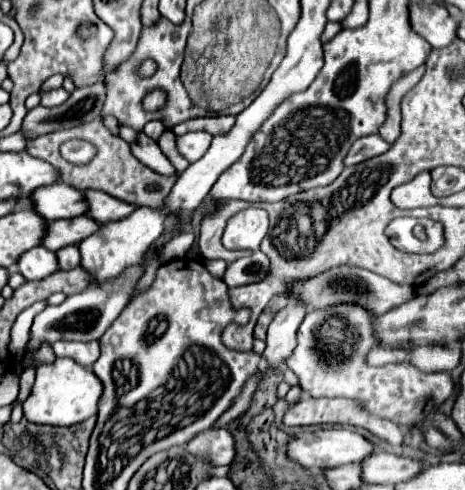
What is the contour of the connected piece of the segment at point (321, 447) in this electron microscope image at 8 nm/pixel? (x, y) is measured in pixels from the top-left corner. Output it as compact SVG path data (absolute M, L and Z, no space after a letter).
M324 428L316 432L304 432L290 440L288 444L288 456L296 462L300 462L304 468L320 472L320 470L334 470L336 466L364 462L372 452L376 450L376 444L364 438L362 434L344 430L344 428Z

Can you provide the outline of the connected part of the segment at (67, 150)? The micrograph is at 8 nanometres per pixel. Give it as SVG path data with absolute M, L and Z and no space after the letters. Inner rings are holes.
M68 140L62 144L62 158L66 158L68 162L86 164L94 158L94 154L96 154L96 148L84 140Z

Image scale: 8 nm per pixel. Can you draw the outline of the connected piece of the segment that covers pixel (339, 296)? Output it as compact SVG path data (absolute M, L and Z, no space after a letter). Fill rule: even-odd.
M348 266L332 268L312 280L304 280L304 284L292 284L292 292L294 296L304 296L304 300L308 300L308 310L324 308L324 304L334 304L340 300L356 300L356 304L364 304L364 308L368 308L376 316L414 298L414 288L410 286L398 286L380 274L366 272L362 268L348 268Z

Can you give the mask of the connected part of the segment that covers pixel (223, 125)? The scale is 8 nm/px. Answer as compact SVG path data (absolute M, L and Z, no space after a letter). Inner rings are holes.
M210 116L210 118L192 118L186 120L182 124L178 124L176 128L172 128L172 132L176 135L183 135L192 131L210 132L212 136L218 136L220 132L228 132L228 128L232 128L232 124L236 122L234 116Z

